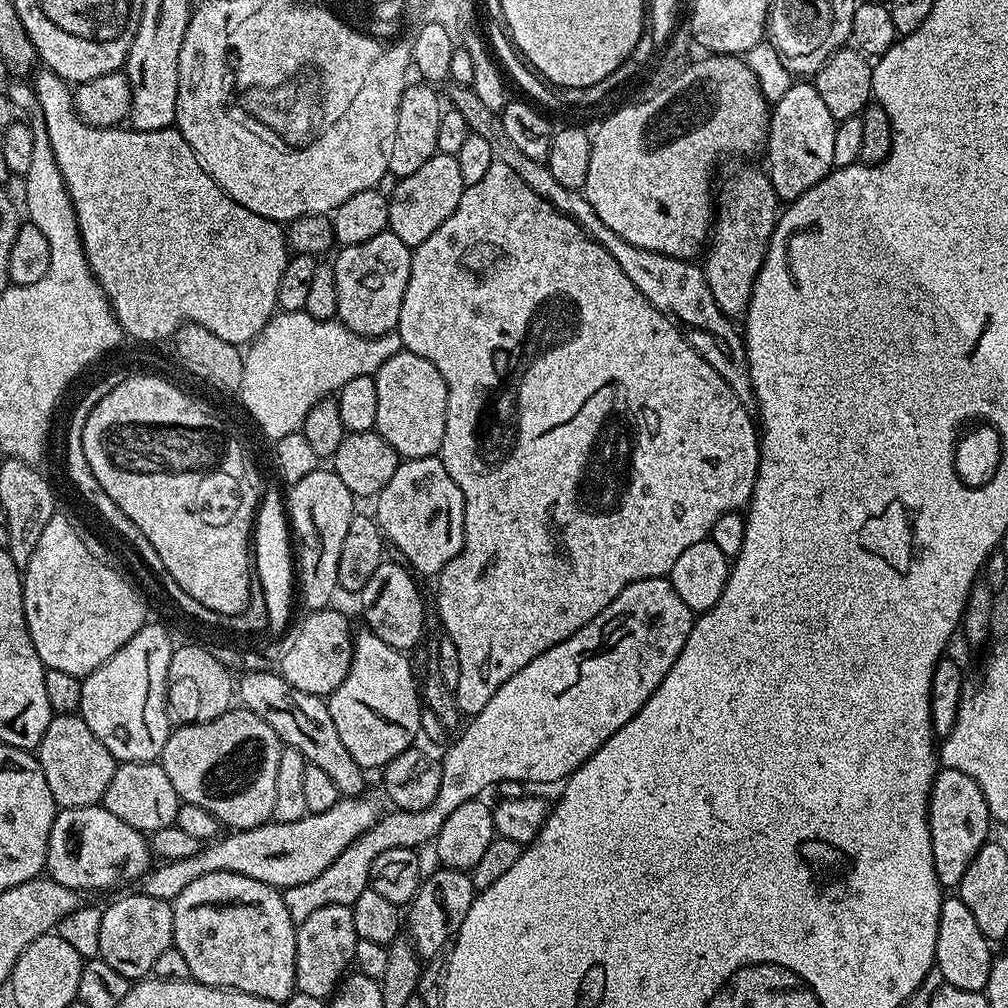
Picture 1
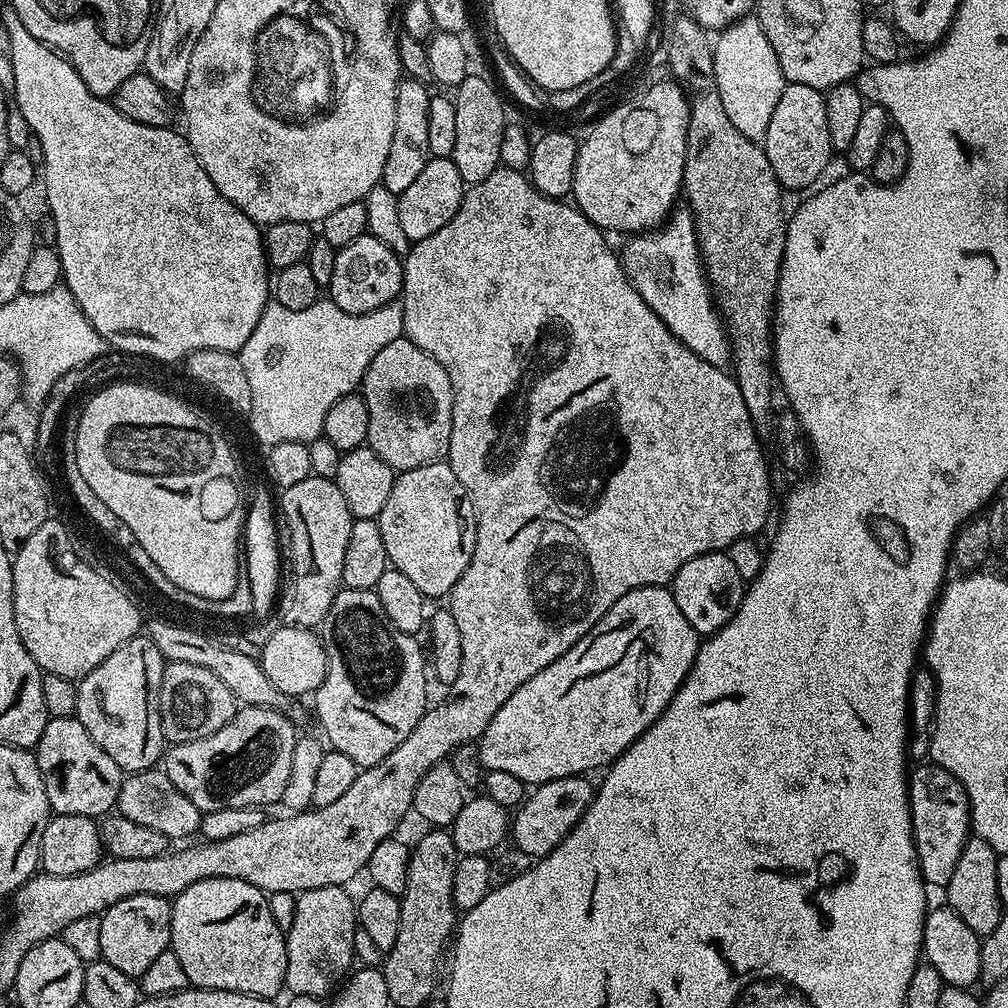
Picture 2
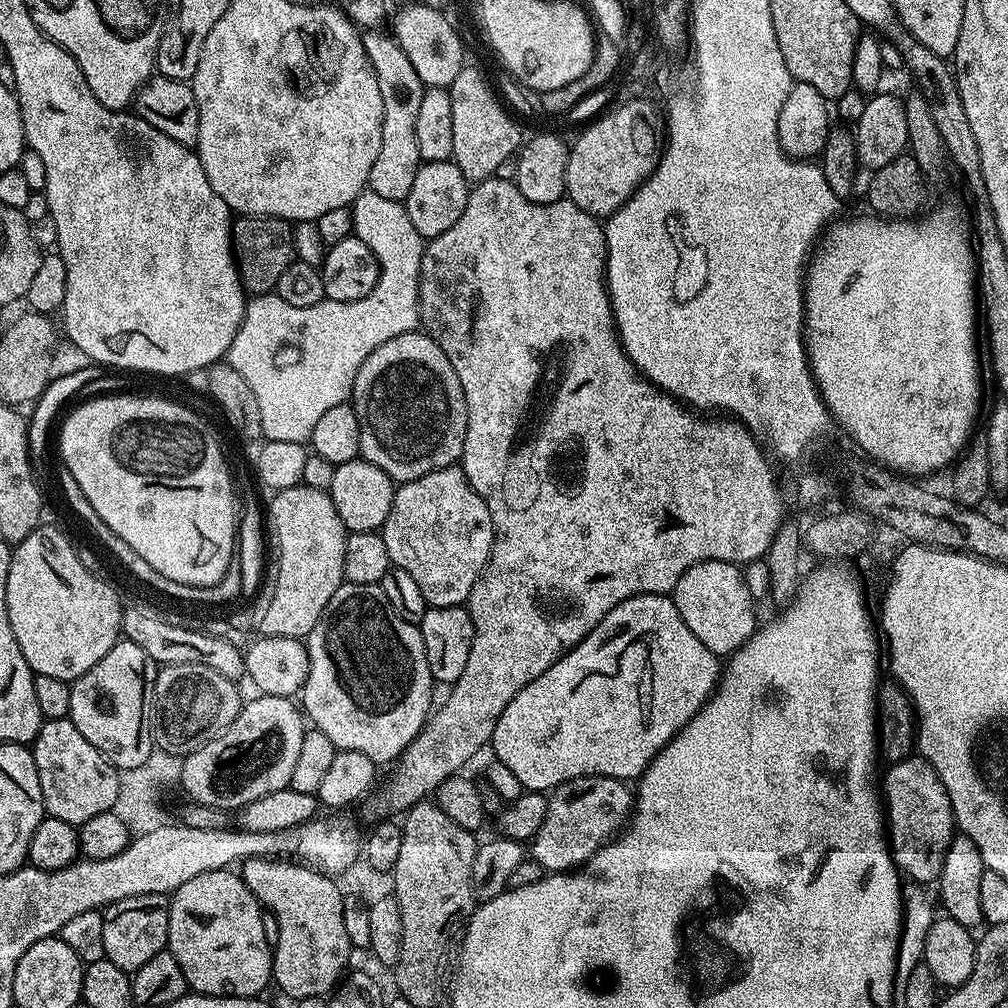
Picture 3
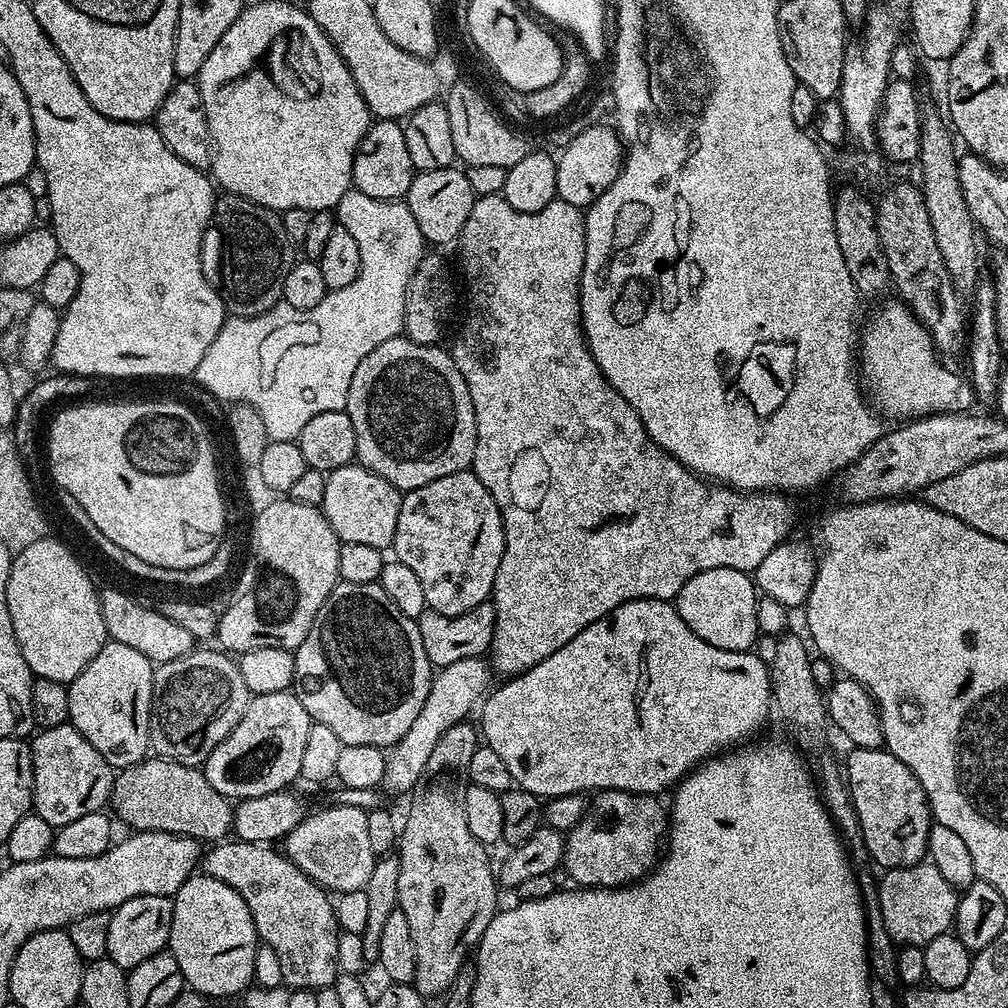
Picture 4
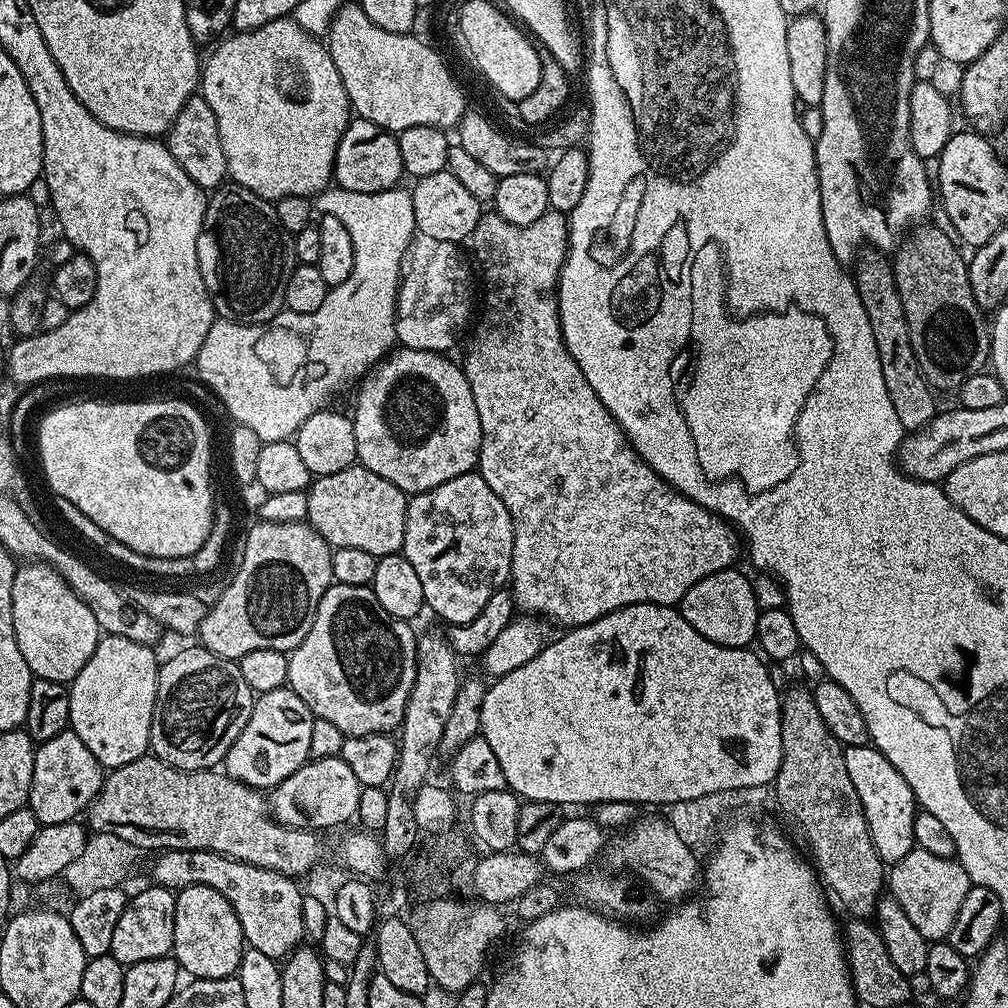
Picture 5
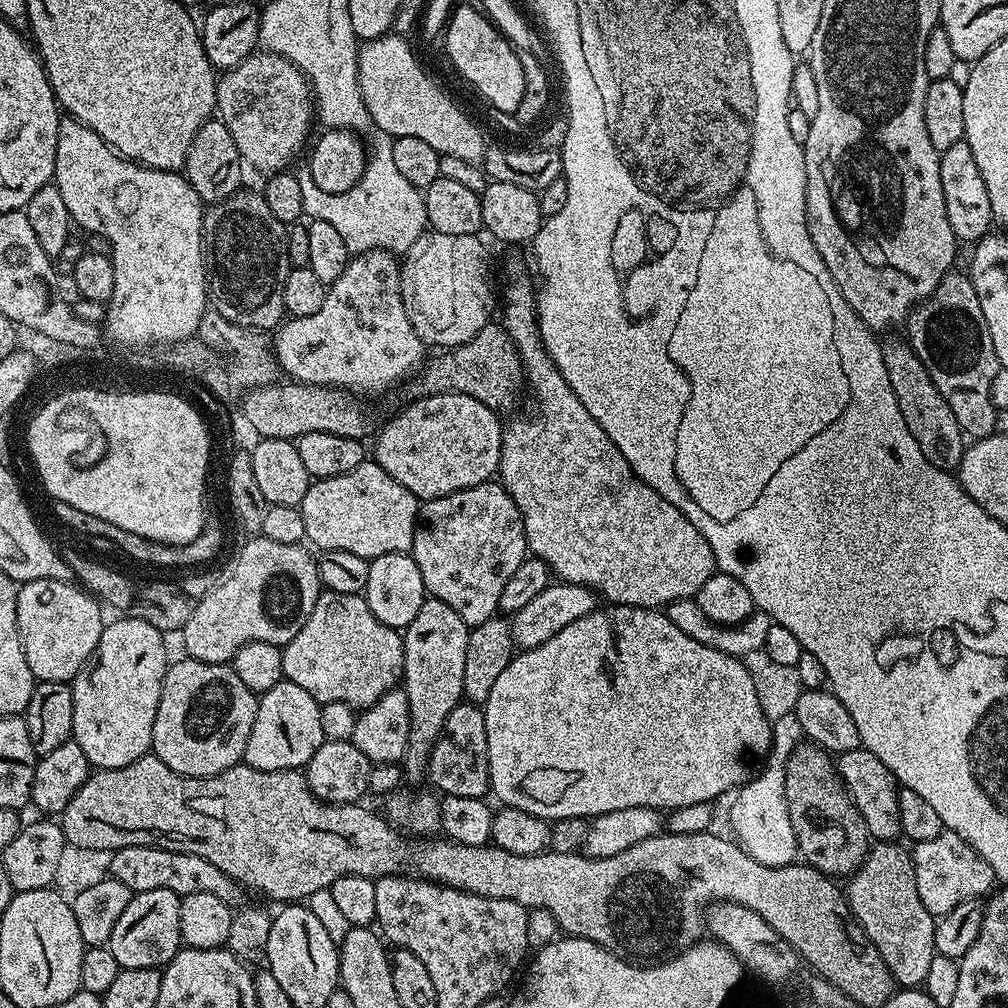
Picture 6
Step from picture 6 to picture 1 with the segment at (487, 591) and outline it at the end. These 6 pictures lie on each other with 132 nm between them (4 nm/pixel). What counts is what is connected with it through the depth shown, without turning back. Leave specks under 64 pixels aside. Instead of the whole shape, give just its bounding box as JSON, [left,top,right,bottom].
[374,455,464,578]

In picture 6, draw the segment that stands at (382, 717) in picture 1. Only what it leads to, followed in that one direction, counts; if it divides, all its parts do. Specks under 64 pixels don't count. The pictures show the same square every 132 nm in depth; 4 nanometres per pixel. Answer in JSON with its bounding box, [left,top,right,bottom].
[282,591,404,710]

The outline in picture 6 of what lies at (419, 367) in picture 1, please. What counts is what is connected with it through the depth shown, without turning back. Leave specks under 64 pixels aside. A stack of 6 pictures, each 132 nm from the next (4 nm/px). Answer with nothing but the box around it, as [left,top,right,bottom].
[376,392,504,502]

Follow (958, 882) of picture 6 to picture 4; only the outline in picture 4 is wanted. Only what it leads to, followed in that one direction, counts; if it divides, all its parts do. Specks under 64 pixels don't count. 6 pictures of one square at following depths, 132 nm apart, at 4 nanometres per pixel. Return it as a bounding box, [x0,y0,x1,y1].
[877,862,959,947]

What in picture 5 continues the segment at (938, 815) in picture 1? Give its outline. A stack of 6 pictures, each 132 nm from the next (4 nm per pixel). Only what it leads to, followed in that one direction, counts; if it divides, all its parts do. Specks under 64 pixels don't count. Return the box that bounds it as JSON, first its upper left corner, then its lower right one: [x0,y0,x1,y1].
[844,743,918,866]

